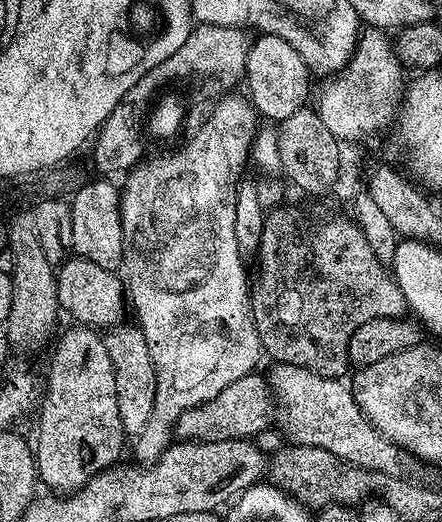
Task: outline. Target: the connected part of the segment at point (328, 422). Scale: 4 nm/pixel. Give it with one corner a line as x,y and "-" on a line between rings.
277,363
268,371
268,382
274,392
280,419
286,422
286,435
291,444
299,447
328,449
336,457
367,471
382,471
386,475
406,477
416,466
414,456
406,454
388,439
383,439
370,424
360,405
354,400
354,392
342,384
341,378
320,377
300,366

